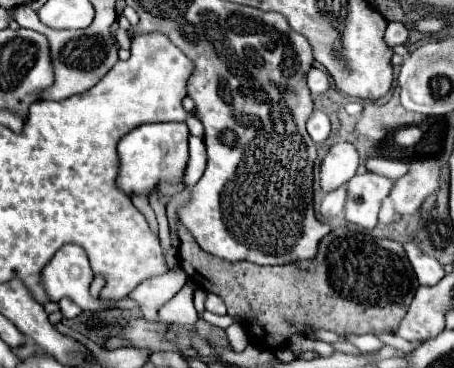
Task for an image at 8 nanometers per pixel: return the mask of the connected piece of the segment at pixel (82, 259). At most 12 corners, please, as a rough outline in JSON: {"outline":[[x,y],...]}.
{"outline":[[65,244],[43,270],[53,302],[71,298],[83,310],[115,300],[91,298],[87,252]]}

